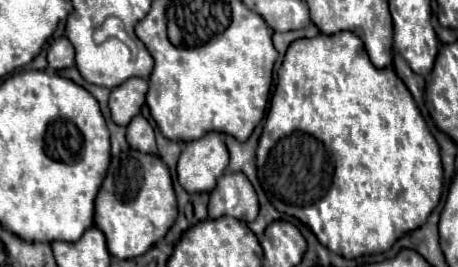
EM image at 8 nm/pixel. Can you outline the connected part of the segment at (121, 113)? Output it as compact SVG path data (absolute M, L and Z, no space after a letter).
M133 77L111 91L109 109L111 109L111 117L117 125L123 125L123 127L129 125L129 121L141 111L147 89L149 89L149 85L145 79Z

